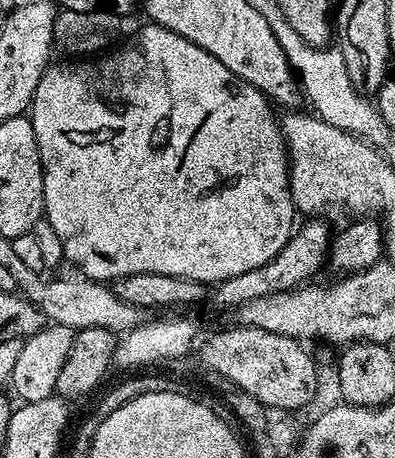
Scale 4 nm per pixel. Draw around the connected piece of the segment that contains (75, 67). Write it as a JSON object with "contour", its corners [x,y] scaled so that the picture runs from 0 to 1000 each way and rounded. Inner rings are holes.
{"contour":[[[377,48],[370,55],[370,61],[349,66],[347,81],[319,105],[306,105],[299,114],[278,111],[253,127],[215,127],[203,135],[170,135],[180,140],[154,140],[147,148],[127,144],[116,148],[109,170],[99,170],[99,188],[89,197],[78,229],[78,260],[89,275],[89,310],[99,319],[104,369],[109,371],[109,424],[114,426],[109,472],[119,489],[124,480],[137,511],[154,522],[154,541],[165,548],[167,563],[190,583],[205,585],[208,596],[203,594],[203,600],[208,605],[241,614],[284,616],[332,598],[443,598],[453,607],[484,607],[532,624],[547,624],[562,611],[595,607],[595,598],[625,598],[635,590],[686,572],[686,563],[696,563],[696,555],[706,555],[706,546],[716,546],[716,537],[732,526],[734,515],[747,504],[747,487],[742,489],[747,456],[742,450],[742,426],[732,413],[732,334],[722,299],[711,295],[704,247],[691,247],[691,240],[696,240],[694,229],[681,212],[661,203],[646,186],[615,179],[615,170],[585,162],[585,153],[575,153],[575,144],[565,144],[565,135],[554,135],[554,127],[524,118],[524,109],[514,109],[514,100],[494,100],[494,92],[473,92],[473,83],[453,83],[453,74],[443,74],[400,52]]]}

